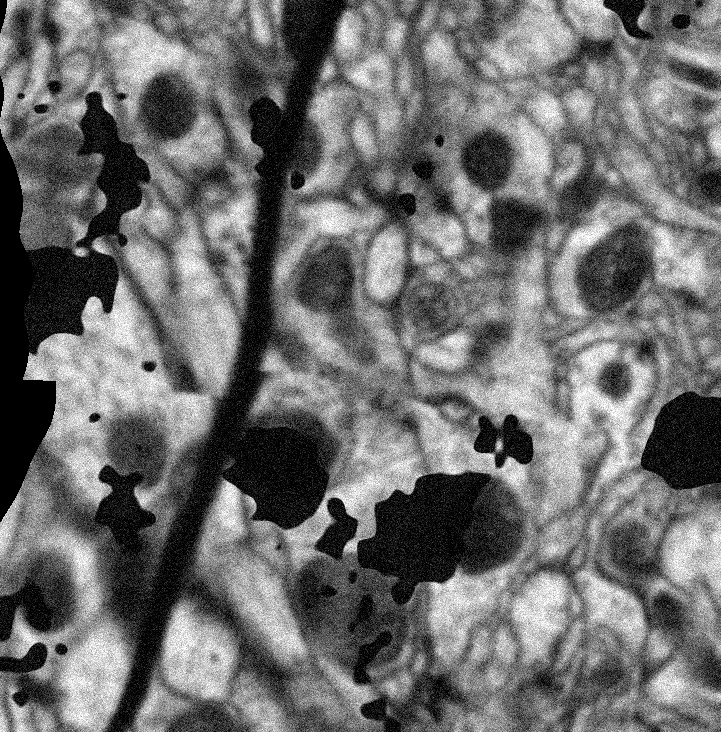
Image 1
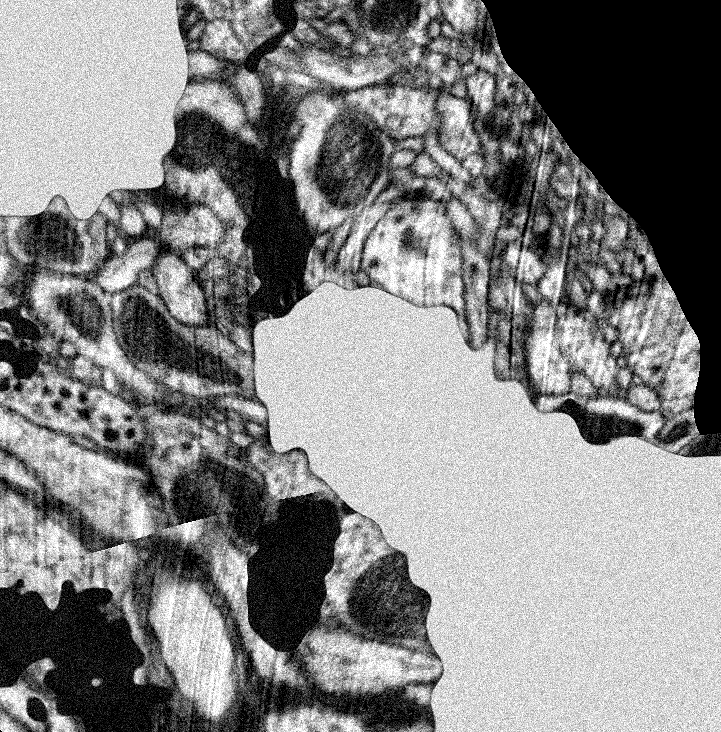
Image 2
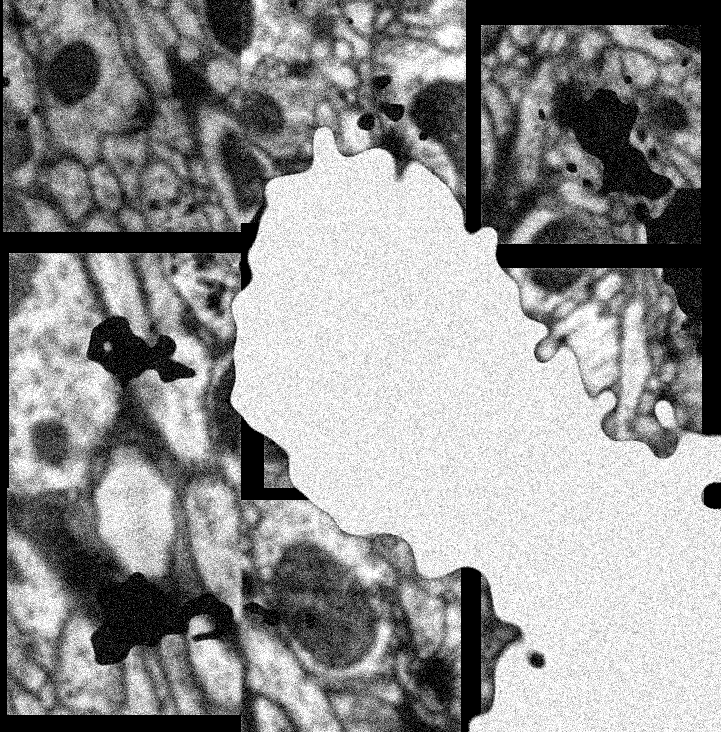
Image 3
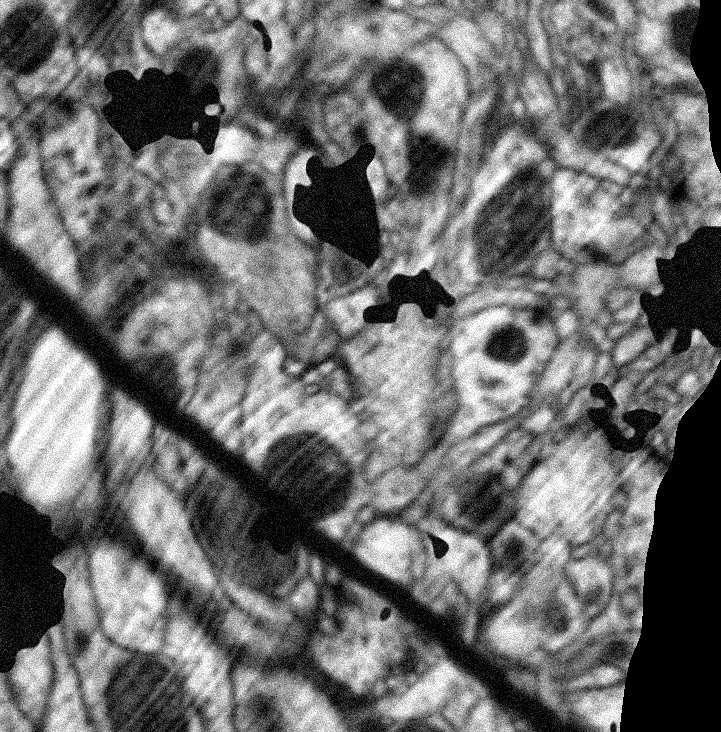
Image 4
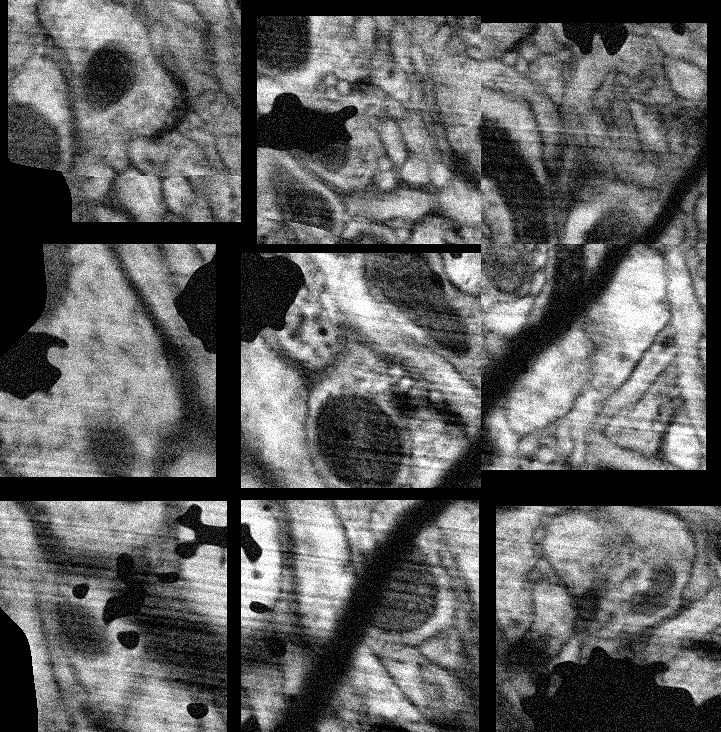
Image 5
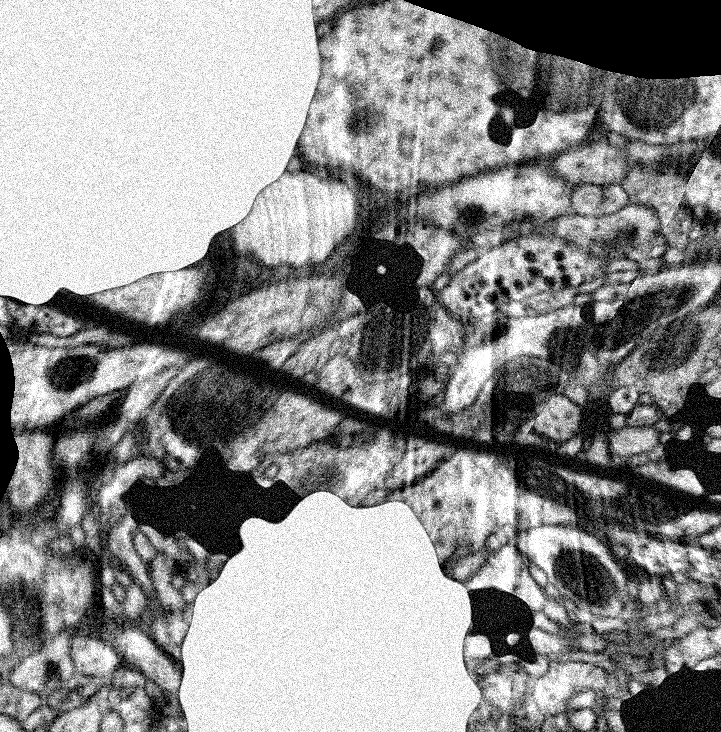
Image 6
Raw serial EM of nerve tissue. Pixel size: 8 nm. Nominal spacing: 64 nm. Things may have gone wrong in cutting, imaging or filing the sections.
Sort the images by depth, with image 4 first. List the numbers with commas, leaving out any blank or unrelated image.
4, 1, 2, 5, 3, 6

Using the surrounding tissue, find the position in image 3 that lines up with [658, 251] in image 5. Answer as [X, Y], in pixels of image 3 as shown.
[618, 310]

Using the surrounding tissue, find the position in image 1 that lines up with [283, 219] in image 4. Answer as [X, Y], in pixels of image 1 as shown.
[361, 285]

